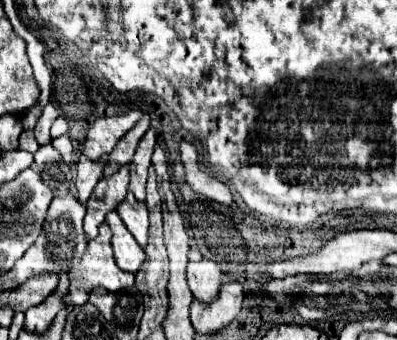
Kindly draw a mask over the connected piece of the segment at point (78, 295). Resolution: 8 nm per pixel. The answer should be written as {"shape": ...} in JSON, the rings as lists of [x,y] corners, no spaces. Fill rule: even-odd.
{"shape":[[[103,223],[99,227],[99,235],[89,241],[85,255],[81,257],[79,265],[73,267],[69,273],[71,281],[71,303],[83,305],[89,297],[91,289],[105,287],[109,291],[123,291],[133,287],[133,275],[121,271],[115,265],[113,251],[111,251],[111,231]]]}

